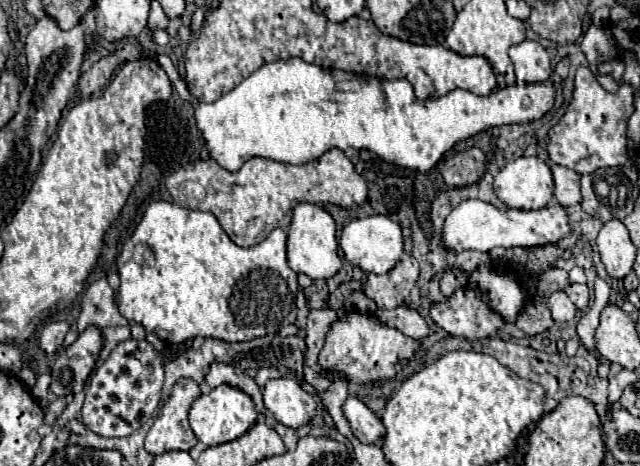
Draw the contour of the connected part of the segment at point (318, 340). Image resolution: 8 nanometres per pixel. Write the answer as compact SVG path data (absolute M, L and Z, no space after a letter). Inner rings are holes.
M311 310L309 312L309 318L307 318L307 366L313 368L317 374L323 374L325 378L329 378L331 382L335 380L343 380L343 372L327 372L319 362L317 362L317 354L319 350L323 348L325 344L325 338L327 338L327 332L331 328L331 324L335 324L335 320L343 318L345 310Z

